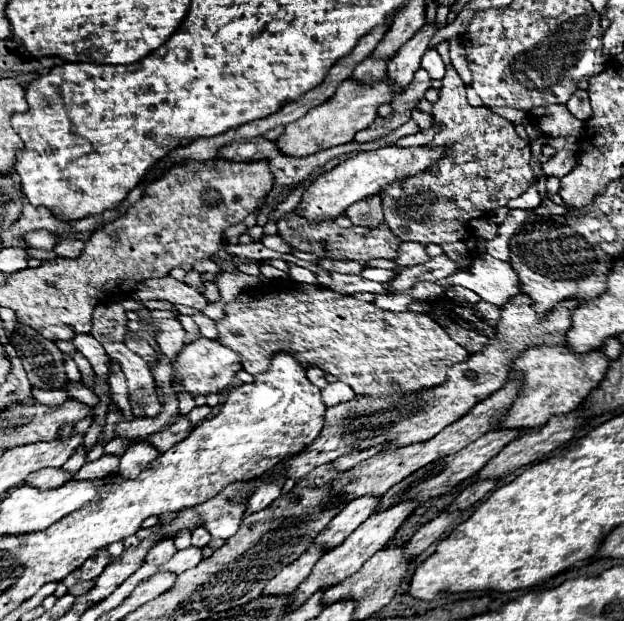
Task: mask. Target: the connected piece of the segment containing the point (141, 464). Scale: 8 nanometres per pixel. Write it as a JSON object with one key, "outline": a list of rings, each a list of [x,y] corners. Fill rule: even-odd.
{"outline":[[[132,442],[120,458],[118,473],[125,478],[136,478],[144,468],[158,460],[160,452],[146,442]]]}

